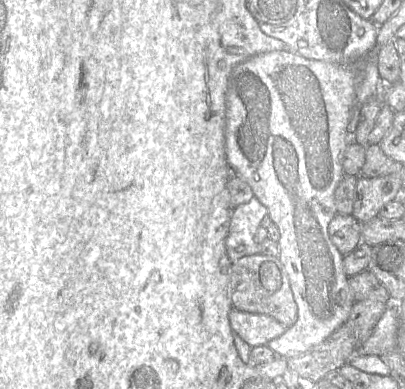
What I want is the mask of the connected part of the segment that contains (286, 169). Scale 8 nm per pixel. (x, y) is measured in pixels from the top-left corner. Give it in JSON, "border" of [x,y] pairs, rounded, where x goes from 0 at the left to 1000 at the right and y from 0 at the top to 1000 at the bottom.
{"border":[[[689,129],[622,144],[585,165],[568,190],[558,247],[556,316],[556,388],[560,414],[575,447],[593,452],[617,476],[627,504],[662,537],[667,563],[691,594],[691,612],[684,622],[689,630],[686,663],[709,699],[723,763],[733,784],[731,828],[709,843],[691,866],[659,882],[659,889],[684,918],[704,923],[733,918],[793,884],[857,828],[877,779],[874,756],[862,733],[862,712],[847,694],[849,658],[820,625],[810,581],[832,550],[825,496],[844,455],[852,450],[844,429],[844,409],[857,380],[859,319],[867,308],[869,280],[877,275],[881,195],[901,157],[904,152],[894,152],[869,165],[827,165],[793,154],[758,152],[714,129]]]}

